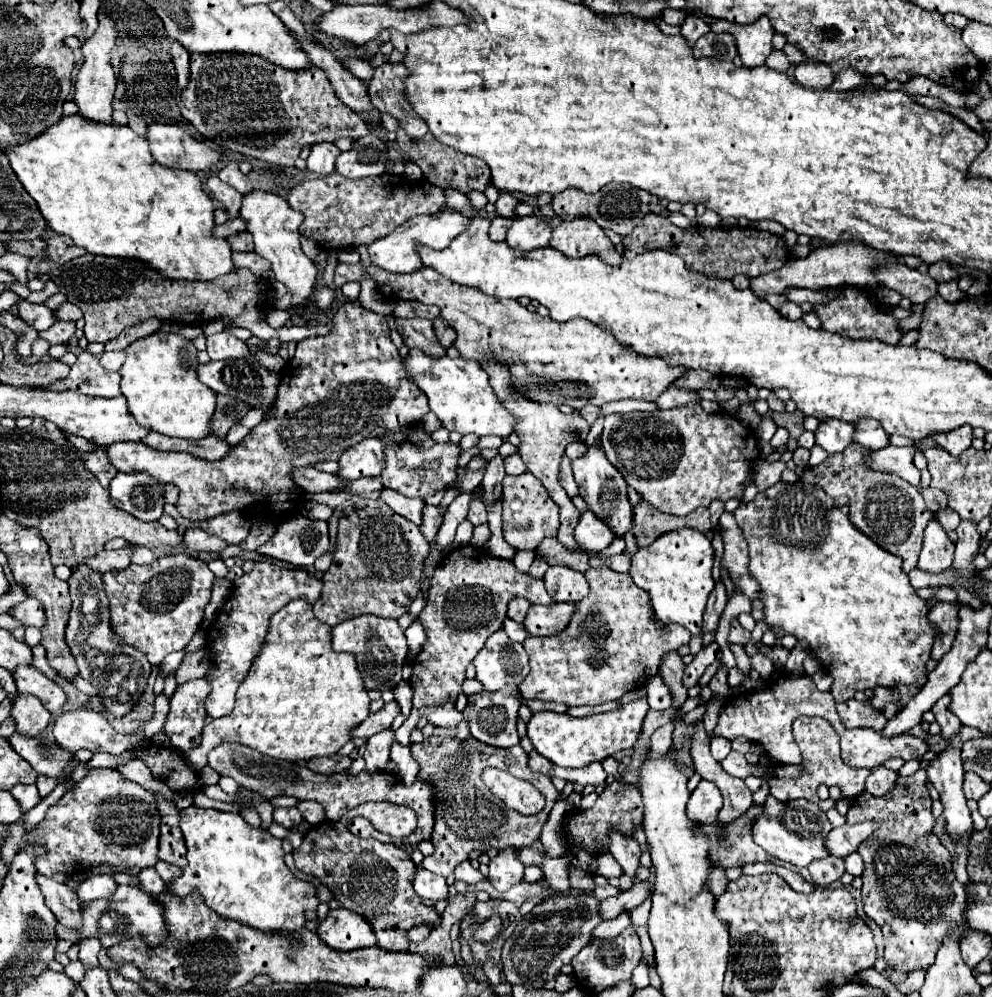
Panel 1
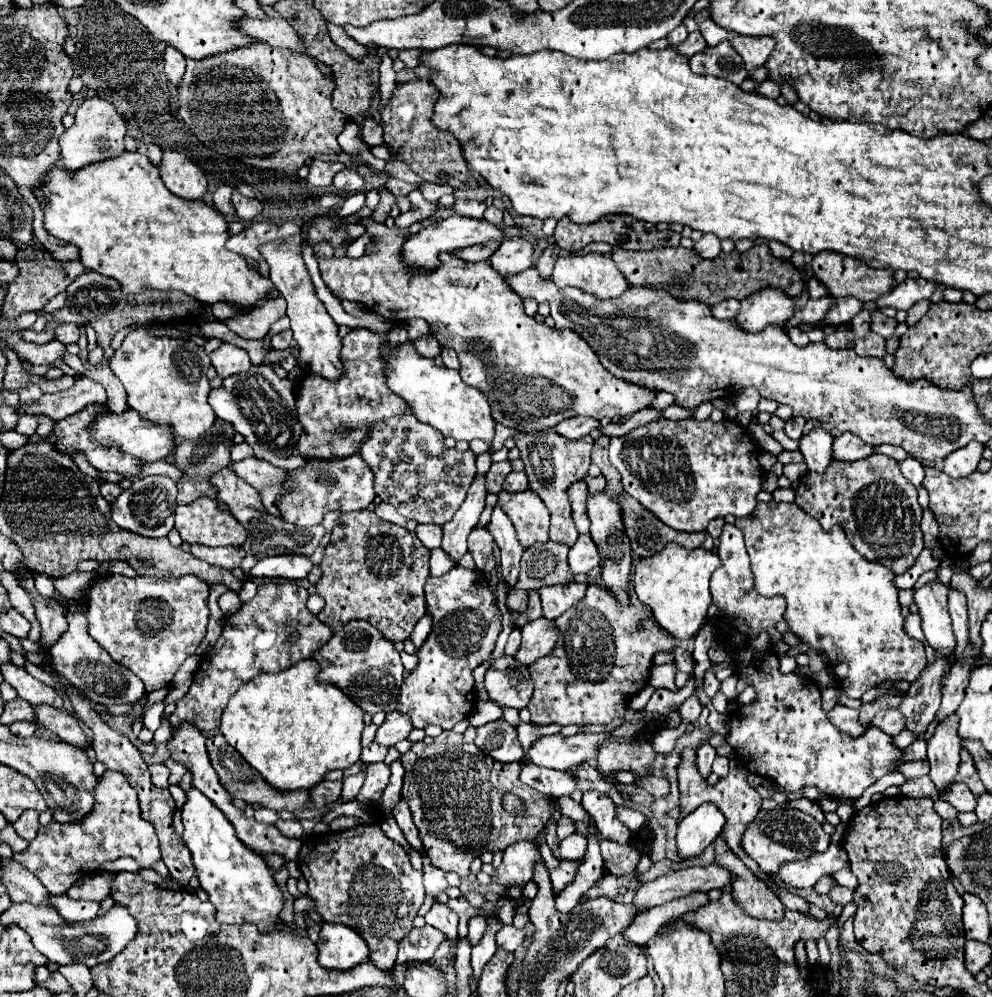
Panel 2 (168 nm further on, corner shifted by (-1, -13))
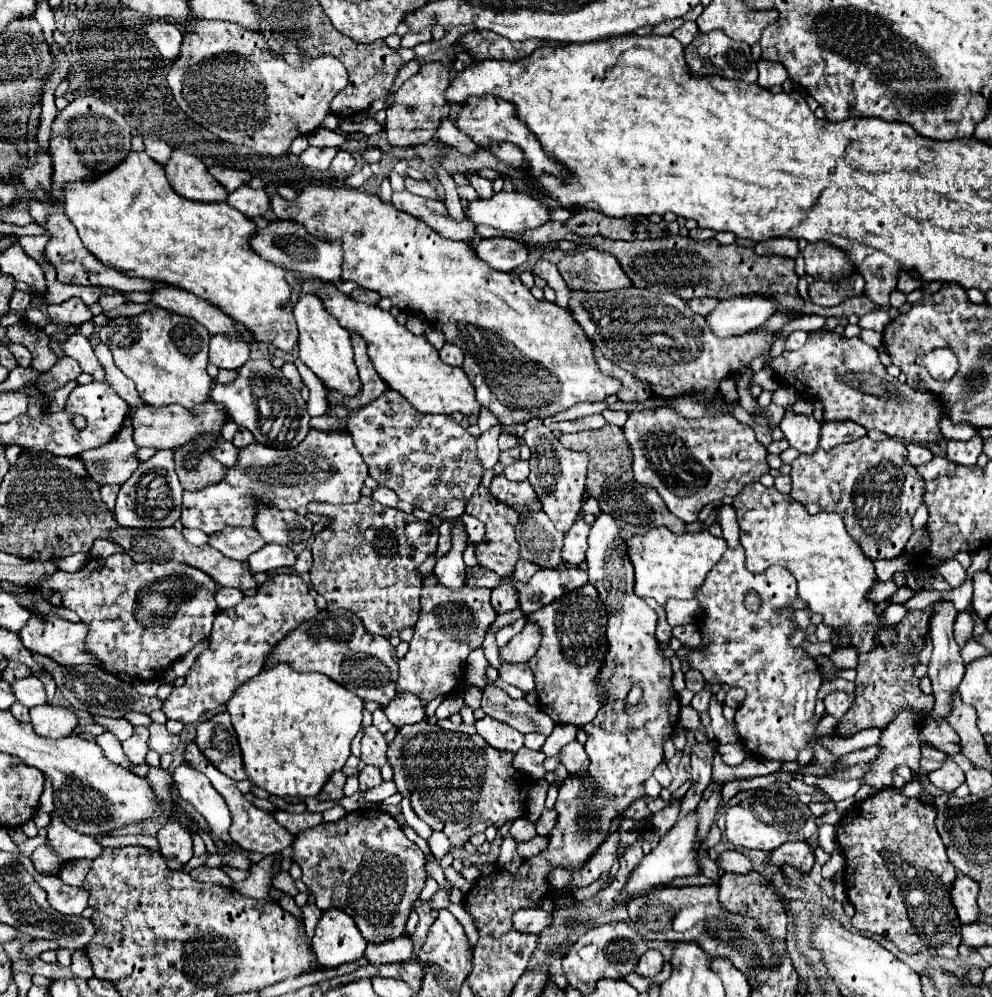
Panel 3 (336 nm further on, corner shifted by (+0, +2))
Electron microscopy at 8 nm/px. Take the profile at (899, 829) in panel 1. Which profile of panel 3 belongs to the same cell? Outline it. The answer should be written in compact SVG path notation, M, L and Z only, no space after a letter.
M897 789L877 791L875 795L863 799L863 801L857 801L857 803L853 803L849 807L845 817L837 825L837 845L839 845L841 853L845 855L843 883L845 883L845 889L847 889L849 903L855 907L855 915L851 919L851 925L855 929L869 931L873 935L881 935L881 937L893 941L895 947L899 951L905 951L905 953L925 953L929 957L943 957L943 959L957 959L959 957L957 947L961 943L961 923L959 923L959 917L957 917L957 913L953 909L953 903L951 903L951 885L953 885L953 879L955 879L955 867L949 863L947 853L945 853L945 845L943 845L943 841L941 841L941 837L939 837L939 833L935 829L935 809L931 809L929 805L923 805L917 799L909 799L905 795L899 795Z

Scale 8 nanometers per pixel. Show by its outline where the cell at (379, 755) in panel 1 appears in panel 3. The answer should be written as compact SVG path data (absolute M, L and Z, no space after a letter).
M365 765L359 773L359 791L369 791L377 785L381 785L383 779L381 779L381 771L373 765Z

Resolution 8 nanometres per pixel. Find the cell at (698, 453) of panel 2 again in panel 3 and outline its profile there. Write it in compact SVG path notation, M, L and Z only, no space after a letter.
M669 407L645 409L631 413L623 431L633 451L635 481L655 487L657 493L663 497L667 509L685 523L697 521L697 515L705 505L721 499L733 499L745 485L755 483L761 475L769 473L767 449L755 439L753 429L739 423L733 415L685 419Z

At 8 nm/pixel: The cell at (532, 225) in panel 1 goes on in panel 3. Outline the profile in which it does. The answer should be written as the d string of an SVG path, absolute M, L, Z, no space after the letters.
M497 237L497 239L481 239L479 245L475 245L475 253L479 259L489 263L497 271L515 271L519 265L527 261L527 249L523 243Z

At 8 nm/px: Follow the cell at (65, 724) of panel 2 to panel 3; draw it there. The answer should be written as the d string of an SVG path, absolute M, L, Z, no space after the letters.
M25 677L21 681L11 683L11 687L13 687L17 701L23 703L25 707L35 707L35 705L45 703L45 689L37 677Z

